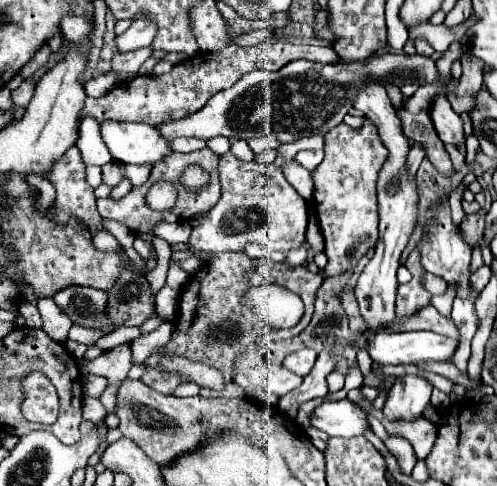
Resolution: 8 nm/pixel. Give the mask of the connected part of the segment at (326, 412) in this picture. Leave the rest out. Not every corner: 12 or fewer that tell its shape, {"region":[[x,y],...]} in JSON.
{"region":[[348,399],[324,401],[310,425],[330,437],[362,435],[366,413]]}

